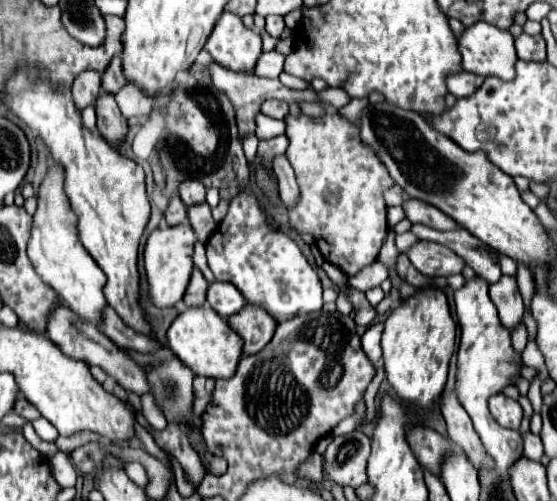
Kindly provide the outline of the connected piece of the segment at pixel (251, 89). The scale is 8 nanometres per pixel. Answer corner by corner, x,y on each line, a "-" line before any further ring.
208,62
206,64
208,72
210,72
210,78
214,82
214,86
224,92
230,102
234,104
234,112
236,112
236,120
238,120
238,138
240,142
248,136
248,134
254,134
256,132
256,114
260,112
260,106
264,100
268,98
278,98
278,100
286,100
288,104
302,104
302,102
320,102
318,100
318,94
312,86
308,86
308,90
292,90
292,88
286,88
282,86
282,82
276,78
276,80
270,80
270,78
258,78
254,74
238,74
238,72
232,72
232,70
226,70
222,68
220,64
216,62

